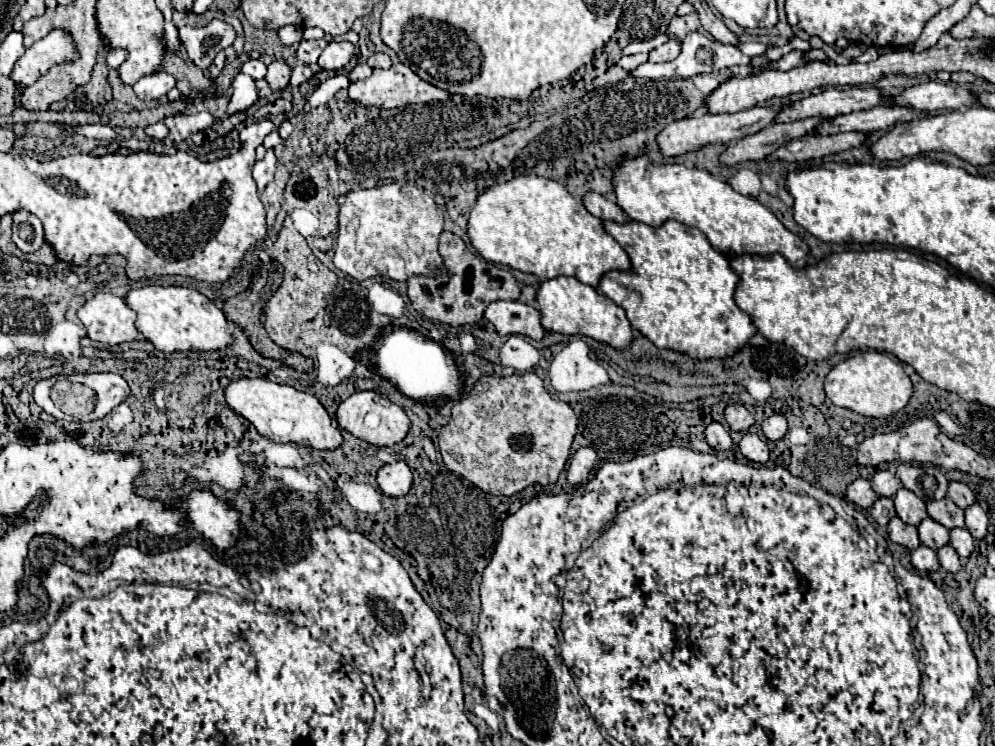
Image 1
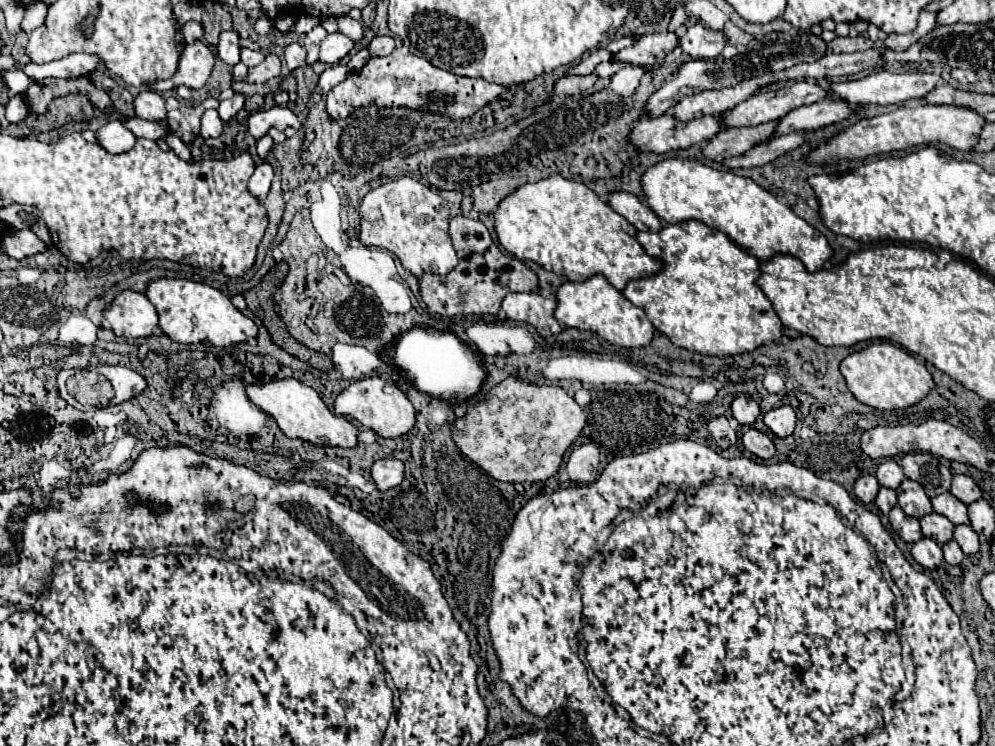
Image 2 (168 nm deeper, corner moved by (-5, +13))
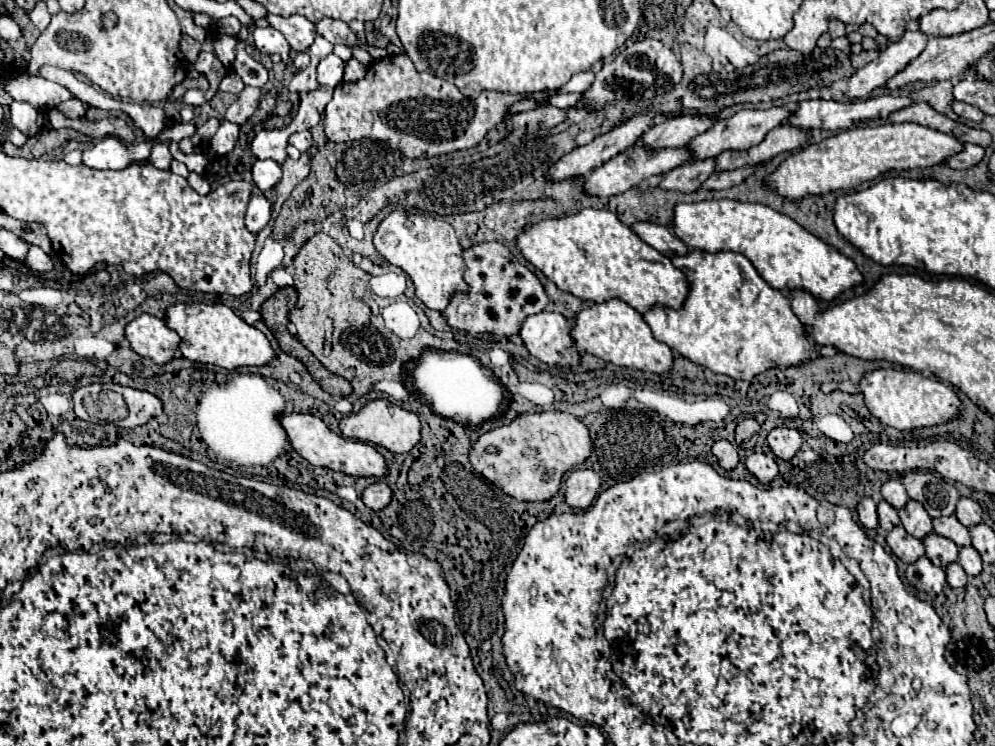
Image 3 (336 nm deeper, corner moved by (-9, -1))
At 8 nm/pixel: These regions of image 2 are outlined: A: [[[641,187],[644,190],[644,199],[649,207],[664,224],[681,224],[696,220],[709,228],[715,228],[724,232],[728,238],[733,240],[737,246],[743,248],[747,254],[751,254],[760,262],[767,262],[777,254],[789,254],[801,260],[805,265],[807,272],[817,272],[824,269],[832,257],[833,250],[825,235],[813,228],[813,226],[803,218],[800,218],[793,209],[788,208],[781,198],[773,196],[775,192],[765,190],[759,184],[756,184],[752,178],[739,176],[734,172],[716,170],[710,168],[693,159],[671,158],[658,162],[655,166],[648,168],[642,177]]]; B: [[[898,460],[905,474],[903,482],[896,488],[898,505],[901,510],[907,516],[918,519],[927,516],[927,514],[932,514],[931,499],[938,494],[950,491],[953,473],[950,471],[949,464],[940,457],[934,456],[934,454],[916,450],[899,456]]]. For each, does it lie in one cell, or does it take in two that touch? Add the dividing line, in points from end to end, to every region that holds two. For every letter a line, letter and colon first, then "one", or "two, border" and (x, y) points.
A: one
B: two, border (905, 477), (914, 480), (930, 499)

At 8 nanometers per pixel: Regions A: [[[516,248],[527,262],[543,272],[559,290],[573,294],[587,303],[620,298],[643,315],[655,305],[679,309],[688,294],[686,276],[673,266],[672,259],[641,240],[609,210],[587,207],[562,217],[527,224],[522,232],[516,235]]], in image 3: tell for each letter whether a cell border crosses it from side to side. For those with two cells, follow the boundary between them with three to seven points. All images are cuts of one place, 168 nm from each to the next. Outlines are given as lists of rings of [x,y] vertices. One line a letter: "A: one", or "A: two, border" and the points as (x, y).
A: one

